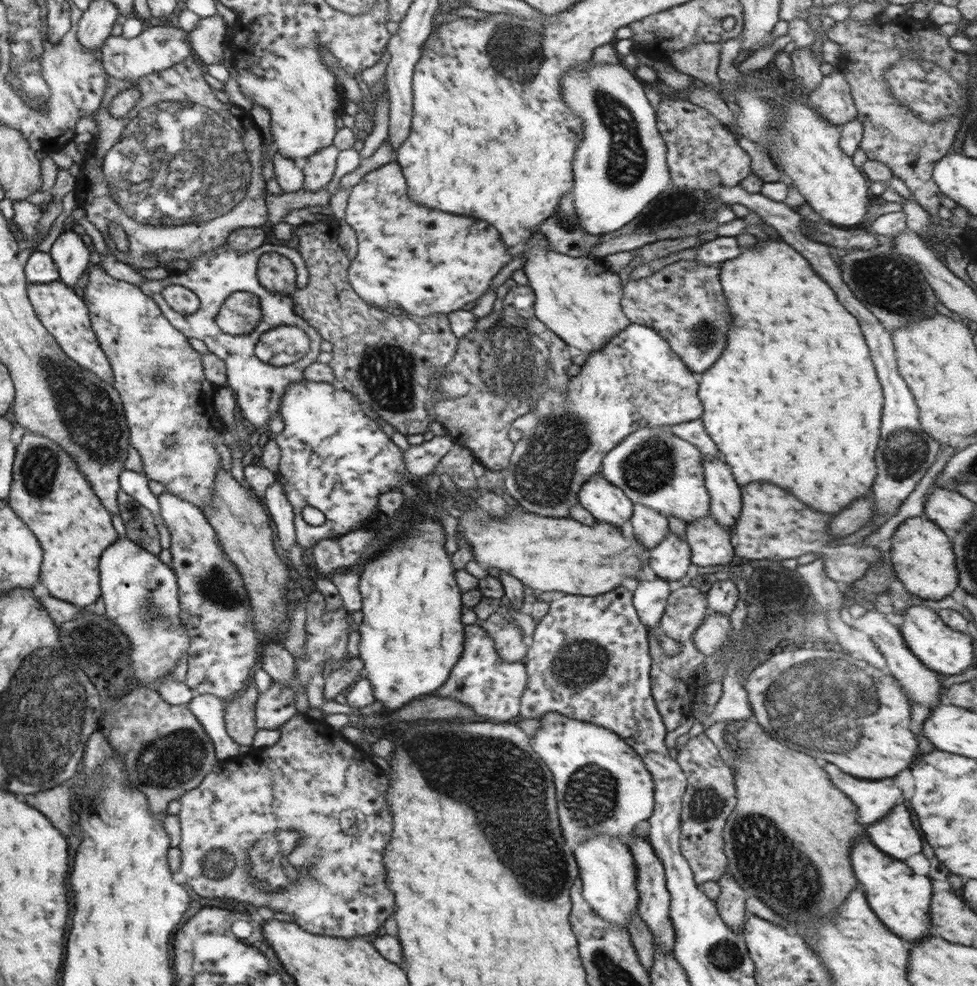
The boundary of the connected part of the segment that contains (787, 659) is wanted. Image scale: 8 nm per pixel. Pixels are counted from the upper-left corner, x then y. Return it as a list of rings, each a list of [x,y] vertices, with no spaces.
[[[804,648],[777,652],[756,666],[743,687],[754,720],[764,732],[813,756],[822,768],[832,763],[850,776],[878,780],[908,768],[921,754],[908,727],[910,705],[902,686],[887,670],[878,670],[862,658]]]

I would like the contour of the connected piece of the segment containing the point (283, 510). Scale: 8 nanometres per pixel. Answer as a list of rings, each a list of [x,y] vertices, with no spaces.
[[[277,474],[274,482],[269,484],[265,490],[264,506],[266,512],[272,518],[278,534],[280,548],[289,554],[290,548],[297,544],[295,533],[294,512],[292,506],[288,503],[287,494],[284,494],[282,488],[281,476]]]

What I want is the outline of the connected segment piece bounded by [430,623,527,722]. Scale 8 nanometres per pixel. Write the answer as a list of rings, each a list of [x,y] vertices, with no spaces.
[[[479,624],[465,625],[464,651],[450,671],[449,679],[430,695],[451,698],[467,704],[478,716],[497,722],[519,718],[521,696],[527,685],[527,668],[518,662],[503,661],[496,651],[494,639]]]

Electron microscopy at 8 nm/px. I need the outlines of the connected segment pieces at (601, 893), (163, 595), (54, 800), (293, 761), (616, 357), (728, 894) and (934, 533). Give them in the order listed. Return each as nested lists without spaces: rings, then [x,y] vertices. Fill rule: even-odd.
[[[604,833],[580,841],[580,844],[573,848],[573,854],[579,868],[579,880],[583,884],[582,894],[592,911],[610,924],[628,928],[640,902],[639,893],[636,891],[638,870],[630,848],[622,838]]]
[[[120,537],[120,544],[112,543],[112,548],[104,552],[104,564],[100,564],[100,572],[104,572],[104,602],[106,616],[122,632],[132,644],[132,674],[142,680],[142,684],[152,687],[154,682],[164,680],[176,668],[178,658],[190,648],[190,641],[181,621],[181,606],[178,602],[178,586],[176,586],[176,575],[166,564],[158,560],[158,555],[148,552],[143,545],[133,541],[130,537]]]
[[[68,785],[56,786],[38,794],[26,794],[24,798],[28,800],[28,804],[36,804],[36,808],[44,812],[44,816],[52,816],[52,824],[56,824],[56,828],[60,828],[62,832],[70,832],[74,820],[70,801],[72,794]]]
[[[299,714],[281,727],[281,739],[270,747],[251,748],[236,758],[218,761],[210,774],[198,787],[185,792],[180,797],[182,808],[179,812],[181,824],[180,872],[186,875],[188,886],[202,898],[234,898],[255,907],[267,907],[272,911],[289,914],[296,924],[306,932],[338,938],[367,936],[376,932],[395,912],[393,892],[386,883],[384,849],[388,846],[393,829],[392,813],[387,803],[389,778],[364,750],[347,741],[338,731],[331,729],[325,722],[310,719],[307,714]]]
[[[630,323],[601,349],[587,353],[580,374],[570,377],[561,392],[543,390],[530,412],[519,416],[513,428],[520,431],[509,465],[505,486],[512,502],[520,510],[534,515],[569,518],[570,508],[578,506],[578,491],[594,474],[600,472],[604,457],[630,434],[645,427],[666,427],[698,419],[704,412],[698,397],[699,383],[667,340],[648,325]]]
[[[728,871],[718,880],[718,885],[722,890],[715,900],[719,916],[728,928],[742,932],[749,917],[745,906],[748,894],[736,884],[736,880],[733,880]]]
[[[919,516],[907,518],[890,539],[889,555],[897,579],[910,594],[926,599],[942,600],[959,586],[953,543],[936,523]]]

